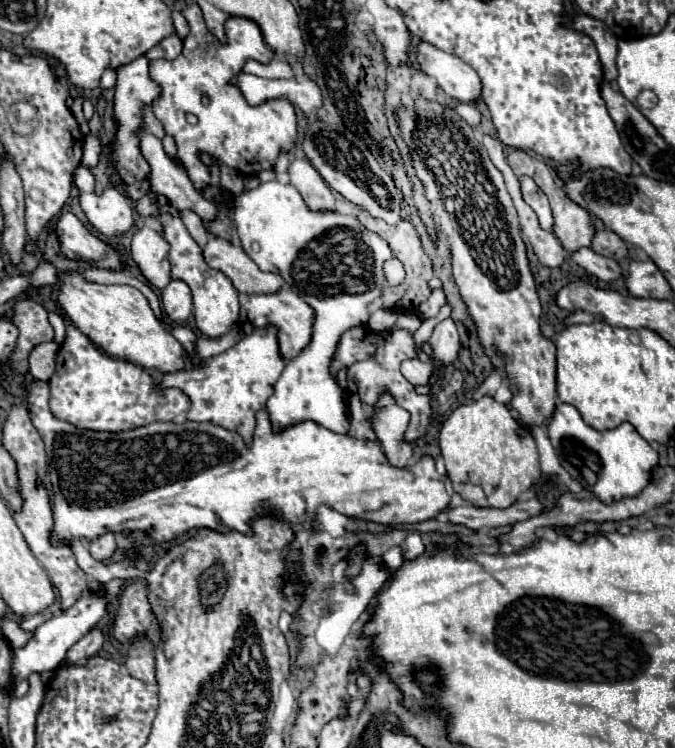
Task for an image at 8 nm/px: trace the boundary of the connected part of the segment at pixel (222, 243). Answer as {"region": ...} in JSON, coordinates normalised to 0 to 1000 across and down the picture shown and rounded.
{"region":[[[311,318],[302,332],[302,345],[308,356],[332,364],[347,385],[361,393],[406,393],[424,380],[415,366],[385,364],[356,329],[332,318]]]}

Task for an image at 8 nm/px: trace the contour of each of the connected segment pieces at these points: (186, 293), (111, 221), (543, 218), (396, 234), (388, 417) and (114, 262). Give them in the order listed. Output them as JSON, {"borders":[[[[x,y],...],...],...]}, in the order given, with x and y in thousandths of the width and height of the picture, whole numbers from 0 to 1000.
{"borders":[[[[255,374],[243,388],[240,388],[240,412],[246,417],[246,422],[261,430],[270,433],[281,425],[284,420],[284,393],[281,385],[267,377],[267,374]]],[[[119,219],[110,230],[110,246],[119,254],[119,275],[130,297],[154,316],[184,316],[199,302],[196,273],[172,249],[160,249],[151,262],[139,257],[136,230]]],[[[773,235],[773,238],[770,238],[770,246],[773,246],[776,267],[779,267],[779,270],[791,278],[791,283],[797,286],[800,302],[803,302],[806,307],[818,307],[818,283],[815,283],[815,273],[812,273],[809,259],[791,246],[788,238]]],[[[533,281],[533,283],[530,283],[530,294],[533,294],[545,307],[551,307],[551,310],[557,310],[563,318],[569,318],[569,321],[578,326],[584,342],[590,342],[590,345],[599,350],[599,358],[601,358],[599,385],[601,385],[601,390],[604,390],[599,398],[601,398],[601,409],[607,409],[607,412],[578,412],[578,414],[590,414],[590,417],[601,417],[601,420],[619,420],[619,409],[622,409],[628,401],[634,401],[634,396],[637,396],[634,374],[640,372],[640,350],[637,350],[637,345],[628,340],[628,334],[625,334],[625,329],[622,329],[622,321],[619,321],[619,316],[616,316],[616,310],[613,310],[613,305],[610,305],[604,297],[599,297],[599,294],[593,294],[587,302],[578,302],[578,299],[572,299],[572,297],[563,297],[563,294],[551,291],[542,281]]],[[[578,529],[563,532],[560,548],[554,553],[554,575],[569,596],[575,618],[587,626],[601,626],[610,612],[610,599],[599,588],[604,561],[607,553],[599,545],[587,543],[587,537]]],[[[95,283],[83,299],[83,313],[92,329],[92,337],[101,345],[127,348],[127,350],[154,350],[163,345],[160,358],[178,361],[178,345],[175,340],[166,340],[166,332],[154,326],[148,318],[136,316],[133,307],[107,286]]]]}

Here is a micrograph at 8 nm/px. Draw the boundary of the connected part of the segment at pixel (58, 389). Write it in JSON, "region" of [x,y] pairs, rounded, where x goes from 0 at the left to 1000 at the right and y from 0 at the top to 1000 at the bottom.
{"region":[[[101,425],[95,428],[101,436],[98,455],[86,471],[83,500],[71,511],[74,548],[83,559],[130,575],[181,578],[219,570],[225,564],[252,564],[281,548],[281,532],[270,521],[249,519],[243,524],[231,524],[219,497],[193,484],[157,479],[101,430]]]}

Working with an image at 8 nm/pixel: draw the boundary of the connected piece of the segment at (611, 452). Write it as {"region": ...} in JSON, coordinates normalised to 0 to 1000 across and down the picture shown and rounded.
{"region":[[[827,540],[812,564],[812,583],[833,626],[892,671],[942,663],[960,650],[966,628],[975,623],[975,604],[930,564],[910,575],[880,575],[844,540]]]}

